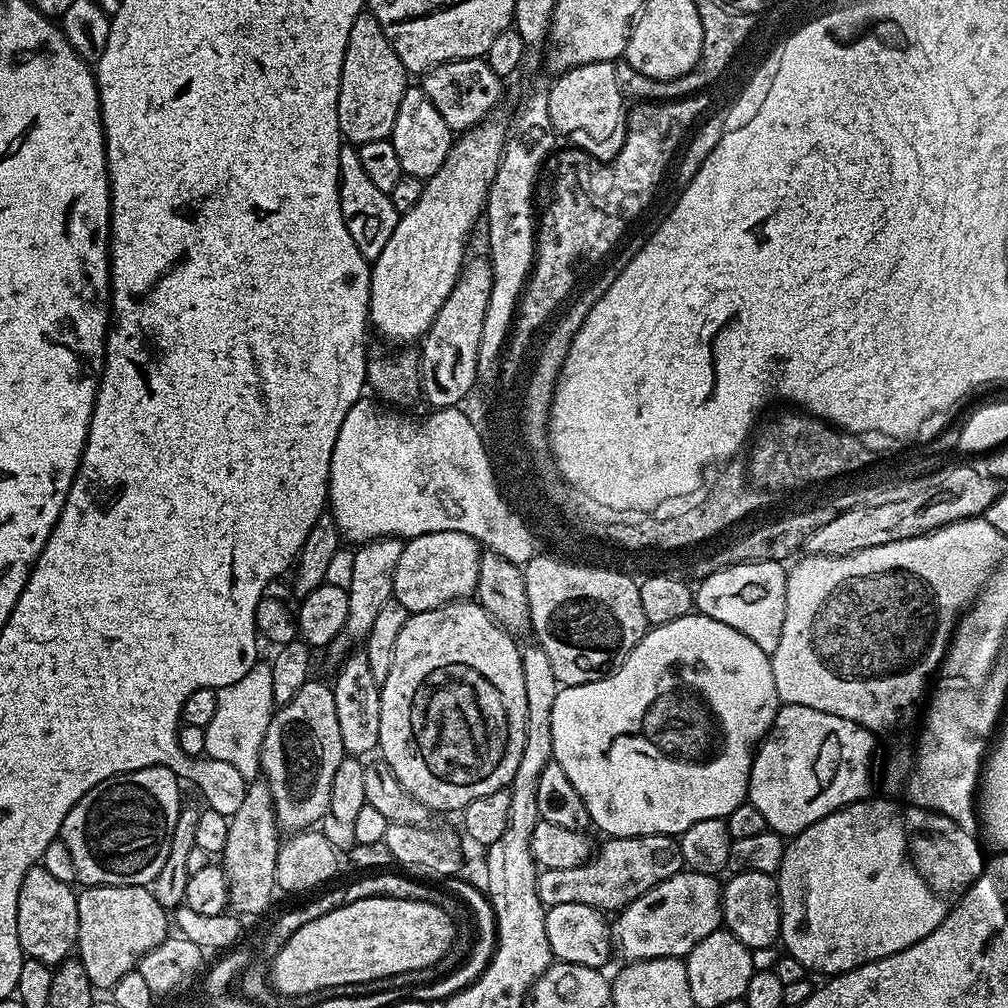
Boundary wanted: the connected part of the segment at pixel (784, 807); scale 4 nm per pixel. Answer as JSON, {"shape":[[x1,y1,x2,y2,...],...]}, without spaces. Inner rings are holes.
{"shape":[[781,703,772,727,769,728,767,736,760,741,753,755,747,803,754,805,762,813,762,818,766,818,771,831,779,832,785,838,791,838,798,835,802,830,814,826,814,822,826,818,826,814,837,812,839,808,845,808,848,804,857,804,860,800,869,799,871,792,868,791,872,788,872,759,876,756,876,740,872,736,875,736,873,729,864,728,861,724,855,724,853,720,838,718,838,714,826,714,822,710,810,710,810,706]]}

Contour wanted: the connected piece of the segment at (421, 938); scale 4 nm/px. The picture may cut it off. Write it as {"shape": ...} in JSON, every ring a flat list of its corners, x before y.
{"shape":[[368,896,364,900,350,902,340,909,307,922,281,945,270,961,270,981,277,993,282,995,300,995,317,990,322,986,333,986,370,982,378,978,387,978,406,971,419,970,432,966,442,958,455,938,455,926,450,918,438,909,436,904]]}

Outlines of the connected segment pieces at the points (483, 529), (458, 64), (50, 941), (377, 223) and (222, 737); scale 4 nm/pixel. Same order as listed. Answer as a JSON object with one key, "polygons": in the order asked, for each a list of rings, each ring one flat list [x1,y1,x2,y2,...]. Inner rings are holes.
{"polygons":[[[362,398,350,406,350,414,346,414,346,422,342,430,338,430,338,442,334,442,334,454,330,458,330,474,328,475,328,503,330,513,336,519,337,526,345,537,348,536,355,542,367,542,376,540,379,536,398,536,411,538,422,534,434,534,435,532,461,532,470,538,474,538,480,545,487,546,489,551,502,552,508,560,515,560,523,566,537,555,537,537,530,527,529,521,524,518,511,504,508,505,505,493,500,493,496,485,497,469,494,467,493,459,488,456,488,450,484,448,484,440,479,436,479,431,472,425,472,416,459,407,437,408,431,414,433,416,407,416,404,410,393,410,375,399]],[[478,56,434,66,429,72,423,73,422,80,424,93,430,98,430,102,434,102,438,114,442,114,442,119,446,121,446,126,450,126,456,134,463,134,491,117,488,115,495,110,505,84,499,74,489,66,487,59]],[[43,866,25,874,22,890,18,890,18,942,27,959,55,966,73,955,78,934,77,895,73,885,58,882]],[[344,146,340,149,338,158,340,167,340,205,342,218,346,222,346,230,350,230,350,238,354,238,354,246,362,253,362,258,369,262,382,254,390,234,394,234,394,226,400,221,401,213,394,210,394,202,389,193,378,190,374,181,362,167,362,158,358,158,358,147]],[[258,662,246,674,246,678,238,678,230,686,219,689,216,697,218,706,214,706,214,718,204,728,207,759,226,762,226,766,234,766,242,778,252,782,261,775,260,751,262,738,266,738,266,730,272,721,272,713,276,706,273,688,270,683,271,663]]]}

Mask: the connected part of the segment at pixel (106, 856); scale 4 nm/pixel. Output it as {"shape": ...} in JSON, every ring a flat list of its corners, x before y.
{"shape":[[150,766,98,782,66,814,62,839,74,858,77,881,84,886,145,886,170,854,174,822,182,807,181,781,168,768]]}

